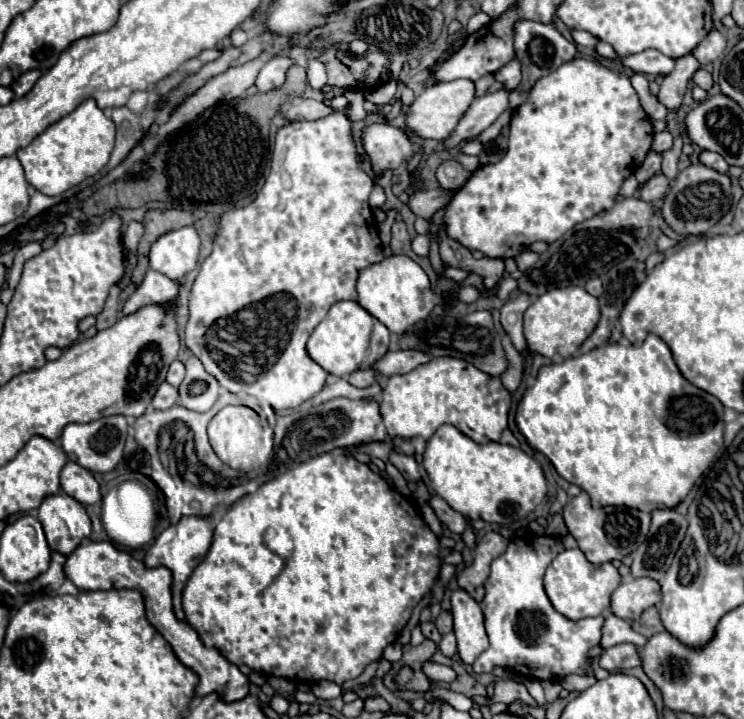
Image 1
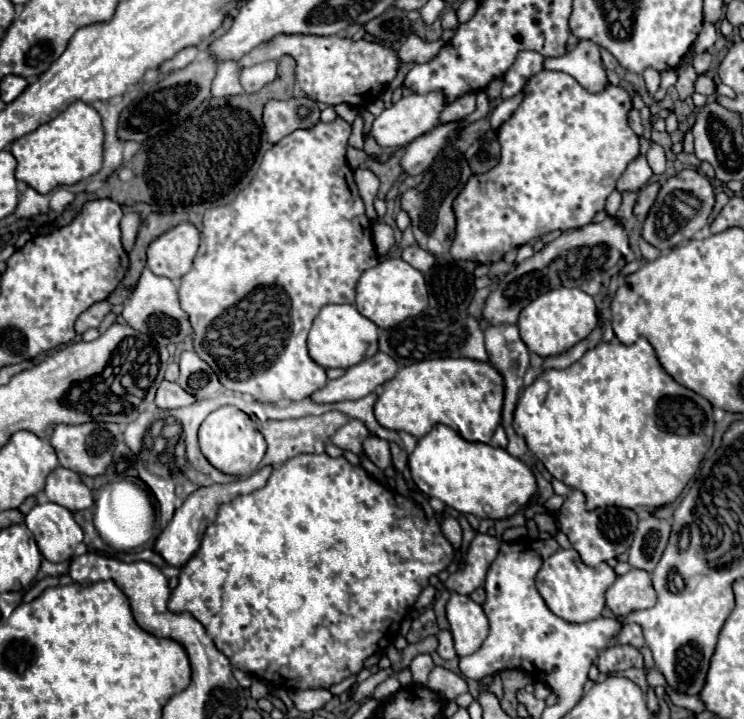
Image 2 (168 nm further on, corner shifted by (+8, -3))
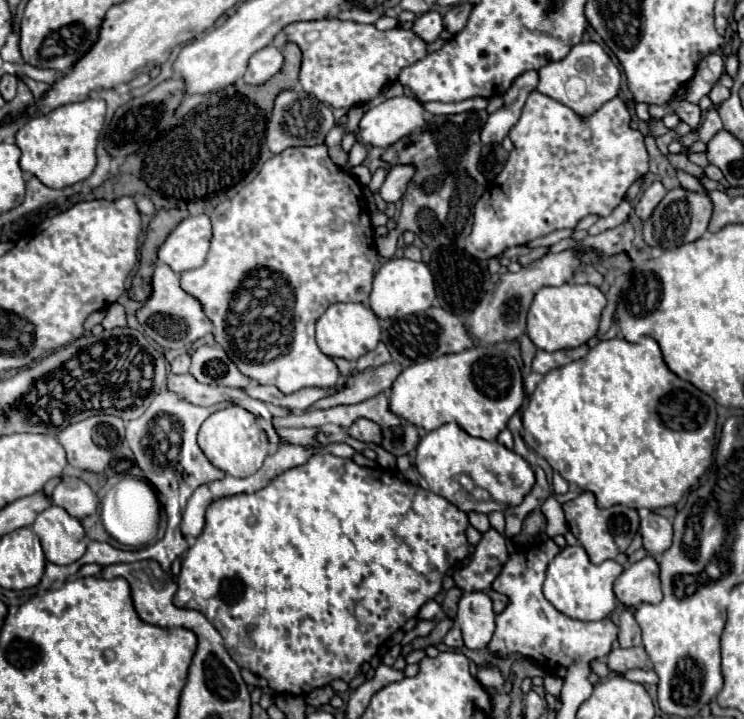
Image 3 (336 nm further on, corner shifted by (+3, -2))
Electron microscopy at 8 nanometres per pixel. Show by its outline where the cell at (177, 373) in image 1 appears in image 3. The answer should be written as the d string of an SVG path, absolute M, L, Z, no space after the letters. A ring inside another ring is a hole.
M185 352L185 354L179 354L179 356L171 362L171 372L173 372L173 374L185 374L185 372L189 370L189 364L191 364L189 354L187 354L187 352Z

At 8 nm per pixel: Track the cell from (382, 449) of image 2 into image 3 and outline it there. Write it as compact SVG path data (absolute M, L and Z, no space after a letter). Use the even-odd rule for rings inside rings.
M359 418L355 420L349 428L347 428L347 434L355 440L361 440L361 442L375 442L377 444L377 436L381 436L381 428L373 422L373 420L367 420L367 418Z

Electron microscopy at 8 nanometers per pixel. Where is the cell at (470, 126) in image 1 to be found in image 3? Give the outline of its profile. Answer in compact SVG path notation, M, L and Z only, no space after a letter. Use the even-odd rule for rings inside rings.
M393 166L389 170L389 174L387 174L381 190L379 190L381 198L385 202L393 202L393 204L399 202L411 178L413 178L413 168L409 168L409 166Z

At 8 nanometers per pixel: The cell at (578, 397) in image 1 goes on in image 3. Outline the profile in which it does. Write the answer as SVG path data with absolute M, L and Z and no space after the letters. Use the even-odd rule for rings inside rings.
M613 338L597 342L581 360L569 362L543 376L523 410L523 440L569 484L593 492L601 508L621 504L635 510L655 510L677 504L705 474L713 462L715 422L717 412L713 398L673 374L653 338L645 338L641 344Z

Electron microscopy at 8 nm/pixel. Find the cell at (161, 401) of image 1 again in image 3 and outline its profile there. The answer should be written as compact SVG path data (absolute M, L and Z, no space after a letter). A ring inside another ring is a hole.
M171 374L167 378L167 388L177 392L181 398L189 400L191 404L211 406L211 404L219 404L219 402L231 402L231 404L243 406L245 410L249 410L255 416L265 416L267 420L271 418L269 406L265 402L253 400L253 398L245 396L243 390L237 390L237 388L223 388L223 386L201 384L191 374L181 374L181 376Z

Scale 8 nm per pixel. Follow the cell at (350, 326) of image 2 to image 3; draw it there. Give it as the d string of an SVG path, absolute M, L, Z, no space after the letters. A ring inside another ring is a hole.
M333 304L325 310L325 314L317 320L317 346L323 354L335 358L347 358L347 360L359 360L365 352L373 350L379 344L381 328L379 318L375 312L363 304Z

